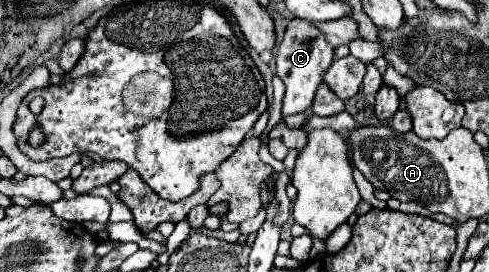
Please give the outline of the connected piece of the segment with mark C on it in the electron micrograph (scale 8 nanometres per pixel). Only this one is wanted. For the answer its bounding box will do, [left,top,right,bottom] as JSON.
[276,18,334,116]

